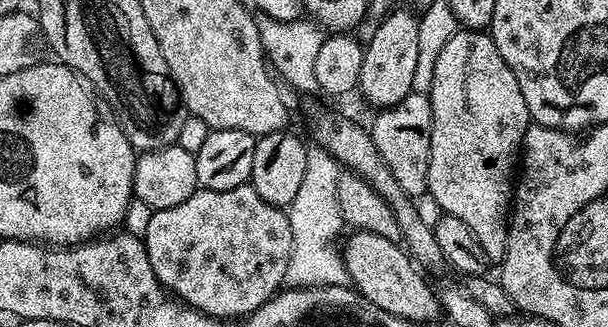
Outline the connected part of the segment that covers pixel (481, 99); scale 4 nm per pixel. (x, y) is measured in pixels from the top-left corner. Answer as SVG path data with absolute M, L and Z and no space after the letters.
M461 28L447 40L443 52L439 52L439 60L435 60L433 87L428 96L433 109L428 193L431 198L433 194L435 201L446 202L451 213L479 236L479 244L483 244L483 252L487 252L490 263L500 263L507 248L511 203L515 197L515 167L522 153L521 141L531 125L519 80L515 80L515 72L507 68L507 60L499 56L492 34Z

